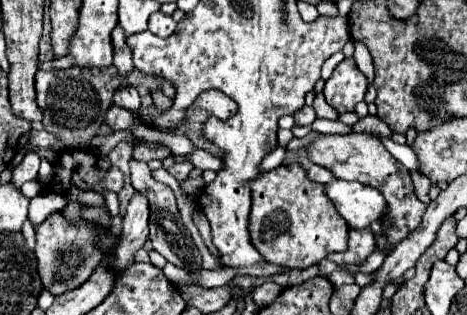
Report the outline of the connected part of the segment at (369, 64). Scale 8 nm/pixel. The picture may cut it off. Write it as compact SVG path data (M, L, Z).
M359 41L353 42L355 46L353 58L357 63L357 67L359 67L359 70L367 77L368 83L372 84L375 78L375 70L369 50Z

